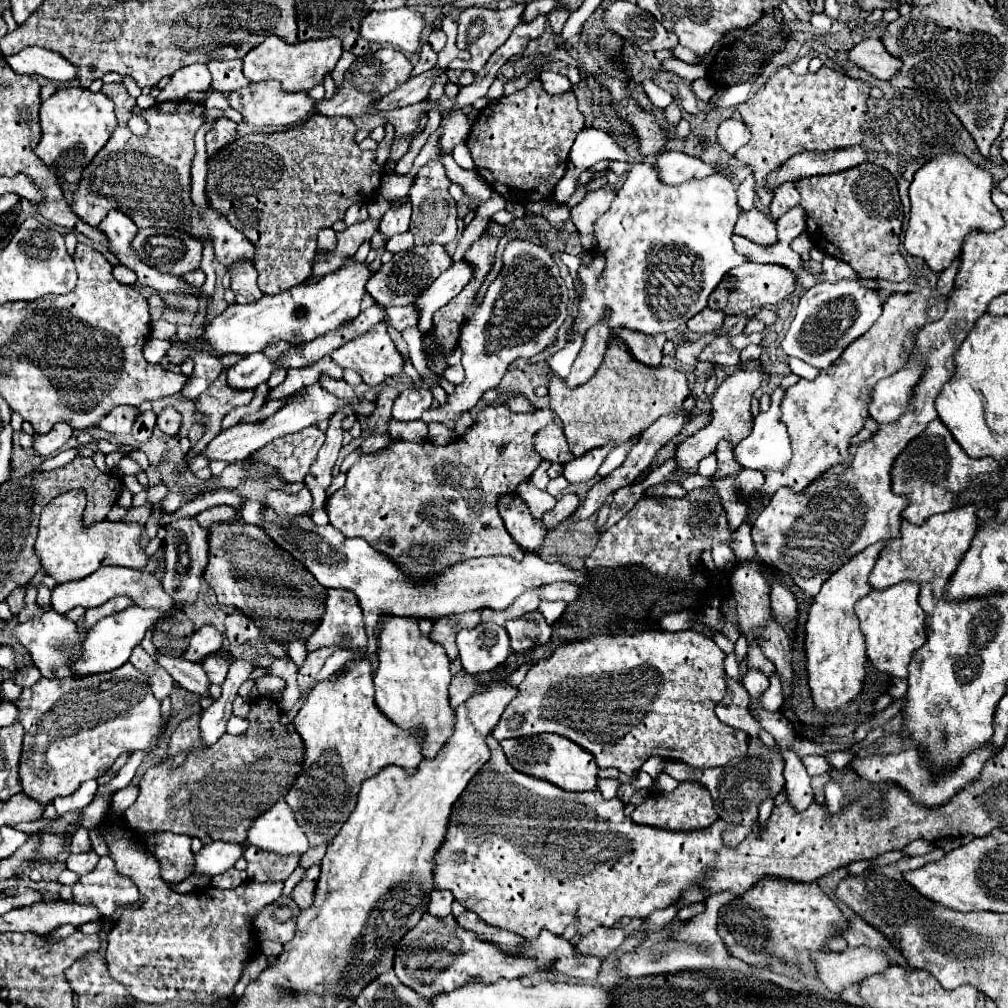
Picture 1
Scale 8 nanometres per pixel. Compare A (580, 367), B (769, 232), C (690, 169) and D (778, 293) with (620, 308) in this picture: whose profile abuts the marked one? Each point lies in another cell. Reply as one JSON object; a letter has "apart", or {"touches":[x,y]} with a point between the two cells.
{"A":{"touches":[583,341]},"B":{"touches":[735,221]},"C":{"touches":[681,182]},"D":{"touches":[722,279]}}

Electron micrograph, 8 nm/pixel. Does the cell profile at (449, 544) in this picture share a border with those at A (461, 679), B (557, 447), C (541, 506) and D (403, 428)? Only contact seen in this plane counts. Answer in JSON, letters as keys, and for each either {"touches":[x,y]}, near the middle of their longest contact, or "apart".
{"A":"apart","B":{"touches":[534,437]},"C":{"touches":[519,484]},"D":{"touches":[408,440]}}

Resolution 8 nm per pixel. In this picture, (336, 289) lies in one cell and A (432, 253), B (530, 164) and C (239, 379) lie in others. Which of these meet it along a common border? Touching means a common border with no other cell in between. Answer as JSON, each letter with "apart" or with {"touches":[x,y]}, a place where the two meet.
{"A":{"touches":[367,282]},"B":"apart","C":{"touches":[252,353]}}

